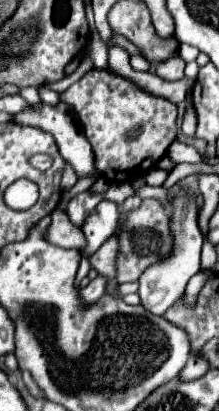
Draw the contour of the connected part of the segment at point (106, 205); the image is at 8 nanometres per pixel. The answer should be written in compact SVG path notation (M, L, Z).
M104 200L96 206L96 214L90 214L86 224L82 226L82 232L86 236L86 248L82 250L82 262L80 262L80 270L76 276L76 286L80 284L80 280L88 274L90 270L90 256L104 244L104 240L108 236L112 236L116 232L116 224L118 224L118 204L112 200Z

